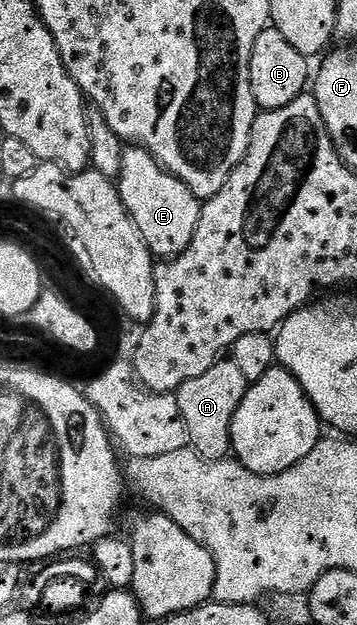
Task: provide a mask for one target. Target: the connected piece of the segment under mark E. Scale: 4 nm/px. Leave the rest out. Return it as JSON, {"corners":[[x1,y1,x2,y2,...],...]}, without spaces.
{"corners":[[137,145,124,149,117,185,133,224,137,224,156,259,170,260,189,248,189,240,193,240,193,232,197,232,197,220,203,211,201,199,172,176,149,151]]}

